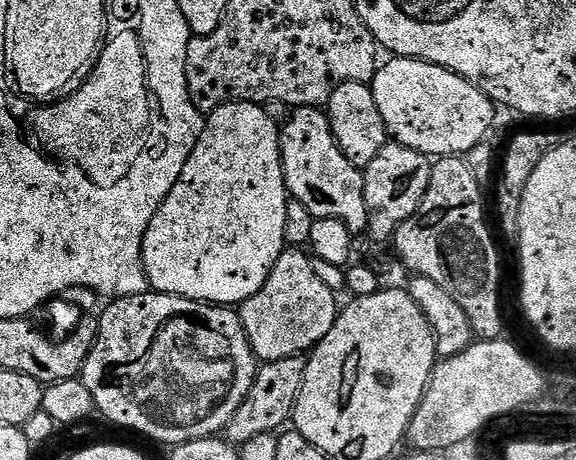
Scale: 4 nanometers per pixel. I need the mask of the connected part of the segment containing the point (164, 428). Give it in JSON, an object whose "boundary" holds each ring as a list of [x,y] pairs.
{"boundary":[[[147,292],[128,296],[127,298],[115,298],[109,303],[110,306],[98,318],[99,332],[95,338],[94,347],[90,355],[87,356],[86,363],[83,364],[80,379],[91,393],[97,413],[102,413],[110,422],[115,422],[118,426],[123,426],[126,430],[135,430],[138,434],[147,434],[150,438],[155,438],[158,442],[170,442],[177,444],[180,442],[191,442],[197,438],[209,438],[225,431],[226,425],[232,420],[236,408],[248,396],[248,392],[254,383],[254,377],[258,375],[260,365],[254,357],[254,350],[250,346],[248,336],[242,327],[242,319],[233,309],[225,306],[211,306],[205,302],[193,302],[180,296],[171,294],[159,294],[157,292]]]}

